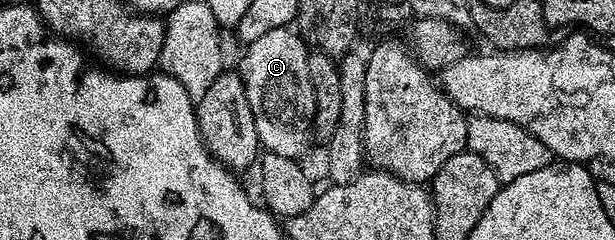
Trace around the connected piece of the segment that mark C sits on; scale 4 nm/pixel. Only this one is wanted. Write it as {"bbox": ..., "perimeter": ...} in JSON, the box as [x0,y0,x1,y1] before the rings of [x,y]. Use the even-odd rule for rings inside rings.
{"bbox":[240,27,316,160],"perimeter":[[[281,27],[264,33],[264,37],[252,41],[245,51],[240,74],[248,93],[248,105],[252,105],[252,117],[256,117],[259,144],[269,154],[301,160],[306,142],[312,139],[316,109],[312,81],[308,81],[306,44],[297,30]]]}

